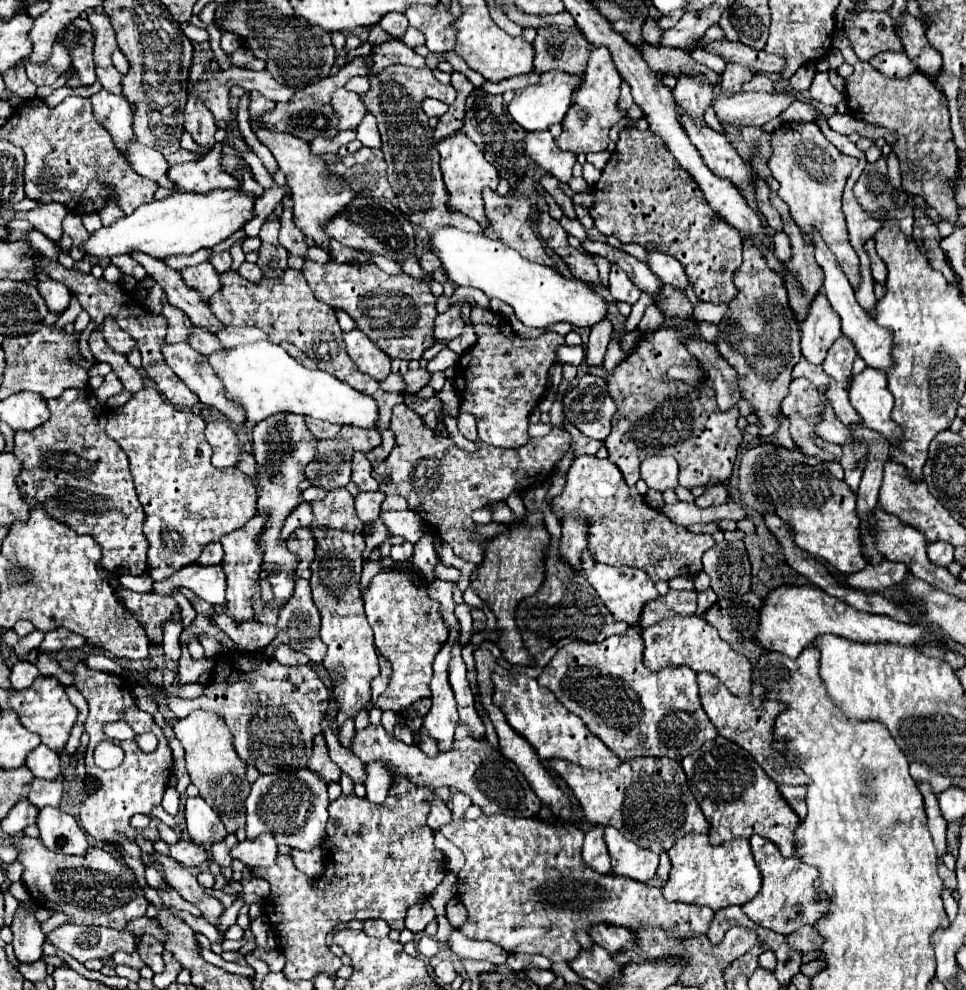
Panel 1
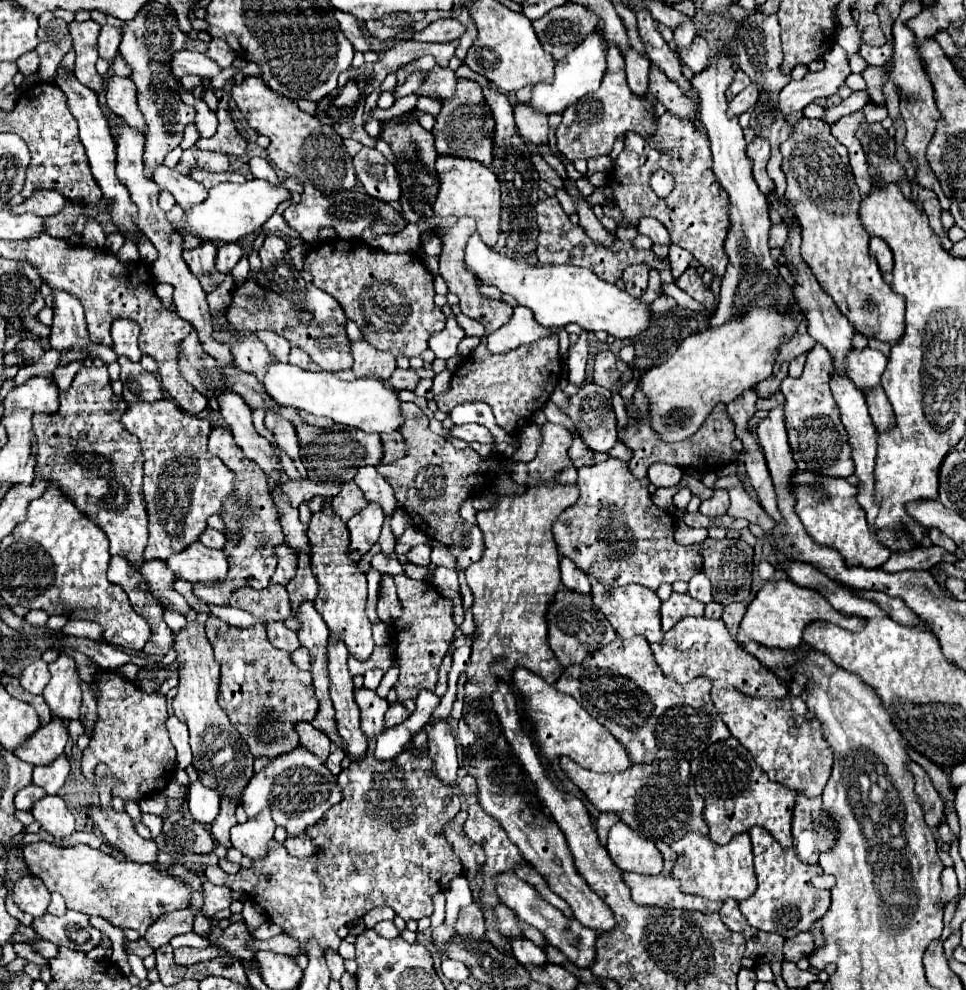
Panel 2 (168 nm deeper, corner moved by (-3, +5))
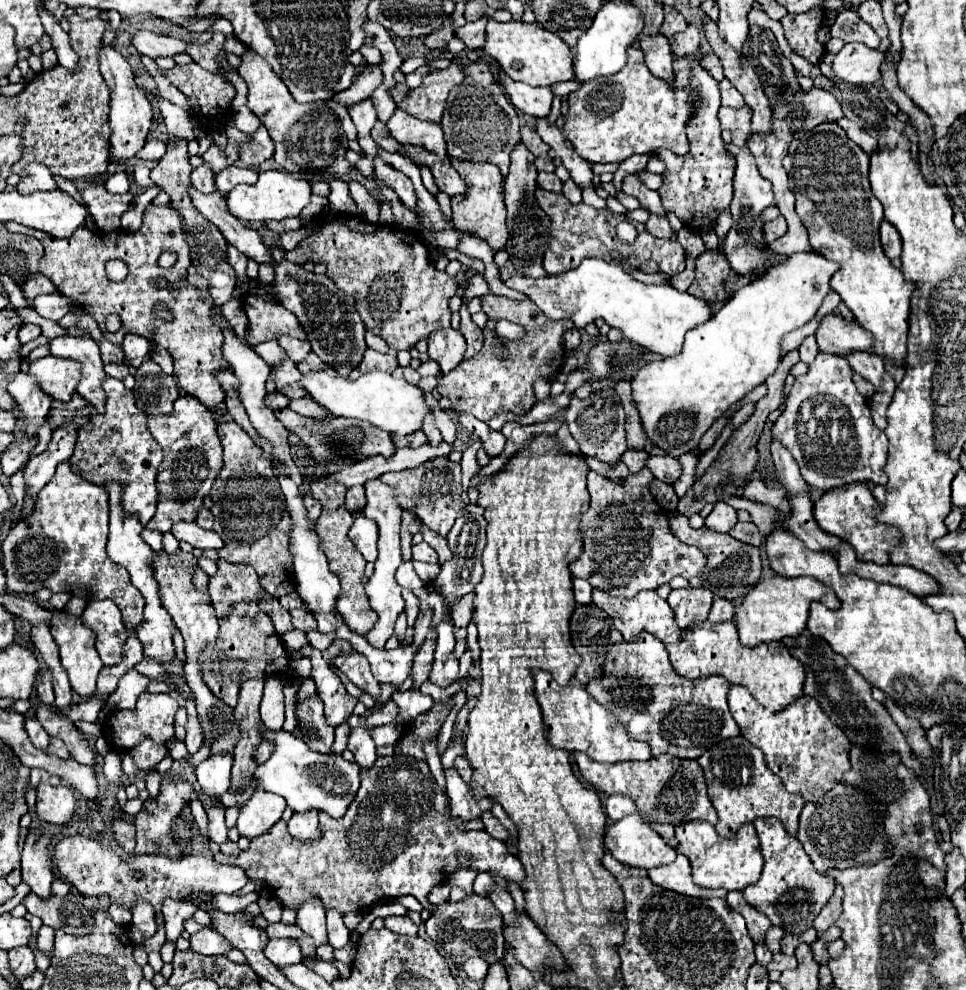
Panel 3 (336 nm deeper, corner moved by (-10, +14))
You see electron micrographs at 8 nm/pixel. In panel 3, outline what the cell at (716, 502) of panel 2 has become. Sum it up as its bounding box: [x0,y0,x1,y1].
[706,500,738,532]

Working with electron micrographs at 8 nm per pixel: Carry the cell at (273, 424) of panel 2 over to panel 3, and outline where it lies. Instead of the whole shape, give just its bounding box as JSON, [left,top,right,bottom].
[266,392,288,410]

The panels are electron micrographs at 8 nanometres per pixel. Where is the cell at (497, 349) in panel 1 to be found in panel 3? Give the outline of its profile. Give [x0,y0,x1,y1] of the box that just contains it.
[438,294,574,422]

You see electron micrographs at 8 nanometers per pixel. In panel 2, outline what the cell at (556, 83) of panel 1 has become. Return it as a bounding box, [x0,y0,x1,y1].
[529,31,607,115]

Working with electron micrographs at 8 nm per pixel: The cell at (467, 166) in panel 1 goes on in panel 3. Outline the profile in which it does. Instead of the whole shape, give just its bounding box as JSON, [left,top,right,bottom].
[450,158,508,250]

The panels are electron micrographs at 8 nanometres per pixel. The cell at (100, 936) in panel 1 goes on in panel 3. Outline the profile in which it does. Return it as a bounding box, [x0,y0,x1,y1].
[22,894,94,936]

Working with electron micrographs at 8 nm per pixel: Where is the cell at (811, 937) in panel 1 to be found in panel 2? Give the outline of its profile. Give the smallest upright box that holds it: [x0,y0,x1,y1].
[783,931,813,963]

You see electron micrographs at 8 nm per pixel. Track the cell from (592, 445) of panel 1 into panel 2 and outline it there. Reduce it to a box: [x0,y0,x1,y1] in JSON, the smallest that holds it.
[569,431,609,469]

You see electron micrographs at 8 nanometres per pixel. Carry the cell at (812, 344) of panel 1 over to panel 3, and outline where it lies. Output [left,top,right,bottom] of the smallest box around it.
[772,352,888,490]

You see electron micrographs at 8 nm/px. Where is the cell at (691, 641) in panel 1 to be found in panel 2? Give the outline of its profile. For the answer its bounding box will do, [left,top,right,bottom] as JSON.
[651,617,789,699]

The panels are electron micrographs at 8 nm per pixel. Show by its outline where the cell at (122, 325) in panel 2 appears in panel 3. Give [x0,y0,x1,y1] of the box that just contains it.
[122,334,150,368]

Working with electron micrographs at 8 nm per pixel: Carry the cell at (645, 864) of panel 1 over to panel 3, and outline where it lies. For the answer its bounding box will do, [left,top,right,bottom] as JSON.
[604,814,676,870]

